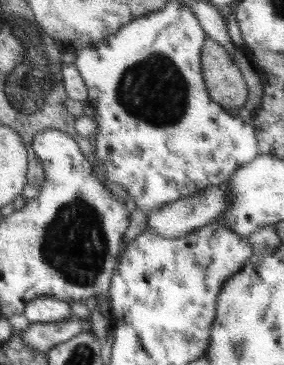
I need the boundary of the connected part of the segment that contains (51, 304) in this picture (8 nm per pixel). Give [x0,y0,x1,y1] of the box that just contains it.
[22,296,71,323]

